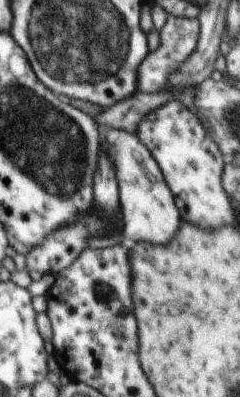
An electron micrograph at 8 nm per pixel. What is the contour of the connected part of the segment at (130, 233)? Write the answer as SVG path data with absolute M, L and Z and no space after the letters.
M106 130L103 144L116 167L120 193L120 213L123 219L121 233L126 241L147 241L153 245L169 243L181 225L181 212L174 202L174 195L165 183L162 169L153 154L141 140L125 130Z

